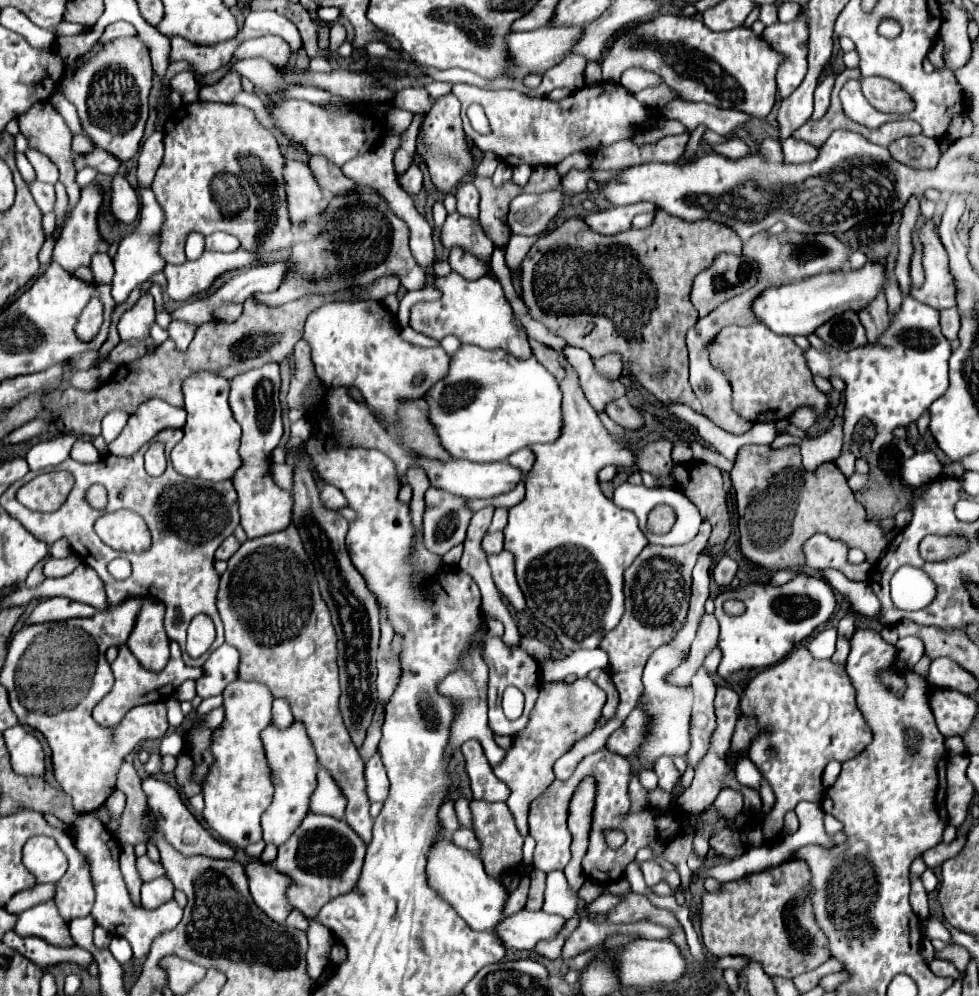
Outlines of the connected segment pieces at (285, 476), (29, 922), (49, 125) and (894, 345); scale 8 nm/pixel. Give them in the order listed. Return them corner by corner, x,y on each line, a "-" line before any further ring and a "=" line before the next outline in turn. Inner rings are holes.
282,462
282,464
272,464
270,466
270,474
272,480
280,486
280,488
290,488
292,486
292,466
=
48,900
44,904
38,904
34,908
24,910
22,914
18,914
14,932
18,936
38,936
50,944
74,946
74,940
70,938
66,922
56,912
54,900
=
38,102
38,104
30,106
24,114
18,114
16,120
18,120
20,132
26,136
28,144
30,144
32,148
40,150
42,154
46,154
48,158
52,158
52,162
60,168
60,182
66,186
66,192
68,192
68,212
66,212
66,216
64,216
64,218
68,218
70,212
72,212
72,208
76,206
76,202
78,202
78,198
80,198
80,188
78,188
76,180
74,180
76,170
72,168
72,156
74,156
74,152
72,152
72,148
70,148
70,142
72,142
72,132
70,132
70,128
66,126
66,122
64,122
64,118
58,114
58,110
54,110
48,102
=
906,296
900,308
892,314
884,334
874,344
860,346
844,352
828,346
826,350
804,350
806,366
812,376
832,378
838,376
846,382
846,408
844,408
844,443
842,450
850,450
852,432
858,420
866,418
874,430
874,452
880,456
884,446
890,444
896,426
916,422
934,400
948,388
948,358
950,344
940,332
940,312

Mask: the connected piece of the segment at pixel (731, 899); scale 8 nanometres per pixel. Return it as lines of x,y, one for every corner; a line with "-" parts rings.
792,860
782,862
774,868
724,882
718,892
704,892
700,902
700,930
702,930
702,942
706,950
712,956
748,956
750,960
756,960
764,966
768,976
782,976
782,978
794,978
798,974
810,972
824,964
828,960
828,946
824,940
824,934
820,928
816,928
812,906
808,900
808,880
810,872
804,862

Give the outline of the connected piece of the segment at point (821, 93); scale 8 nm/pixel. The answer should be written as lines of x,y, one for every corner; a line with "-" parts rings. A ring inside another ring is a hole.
826,76
826,78
816,86
816,92
814,92
814,114
812,114
814,120
822,118
824,112
828,110
828,104
830,104
830,90
832,90
834,78
836,78
836,76

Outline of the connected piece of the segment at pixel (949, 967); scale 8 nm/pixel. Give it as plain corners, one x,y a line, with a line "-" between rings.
934,958
928,966
936,976
952,976
954,980
958,980
958,976
960,976
956,966
952,962
948,962
948,960
942,960
942,958

